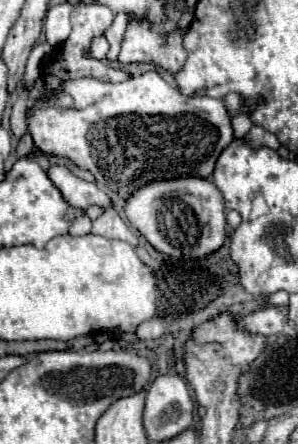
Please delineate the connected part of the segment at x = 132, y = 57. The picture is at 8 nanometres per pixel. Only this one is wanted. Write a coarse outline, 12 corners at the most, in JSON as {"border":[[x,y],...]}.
{"border":[[129,19],[119,63],[155,63],[175,75],[187,57],[185,31],[163,35]]}

